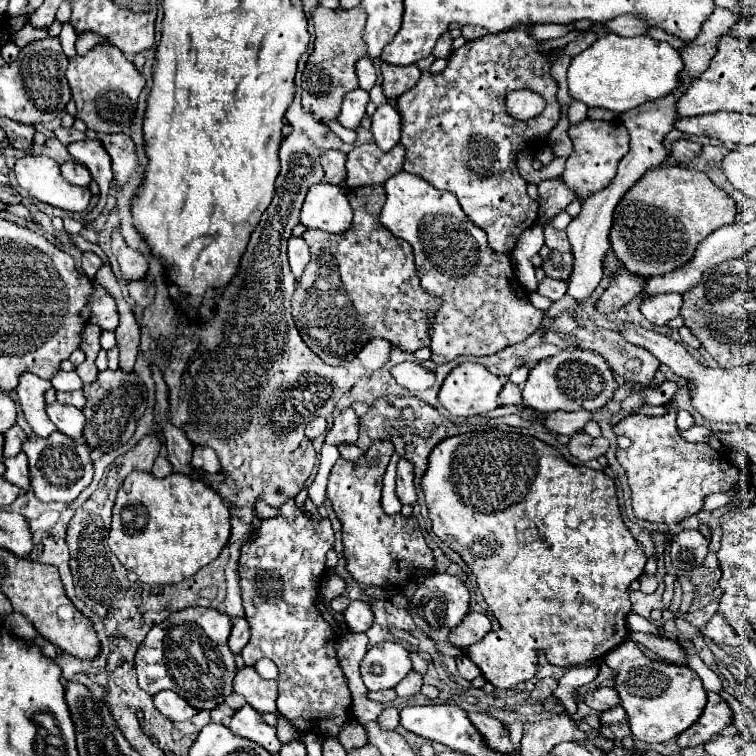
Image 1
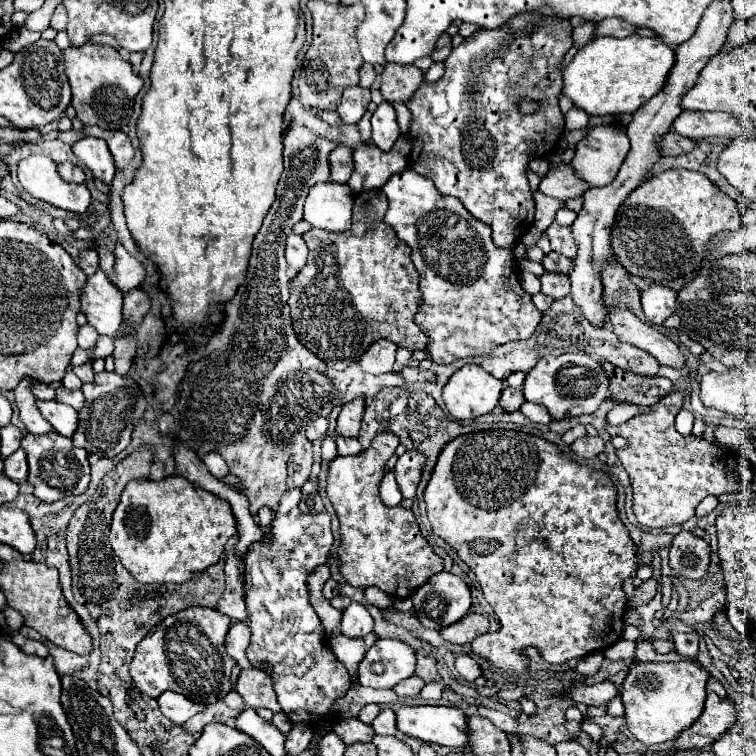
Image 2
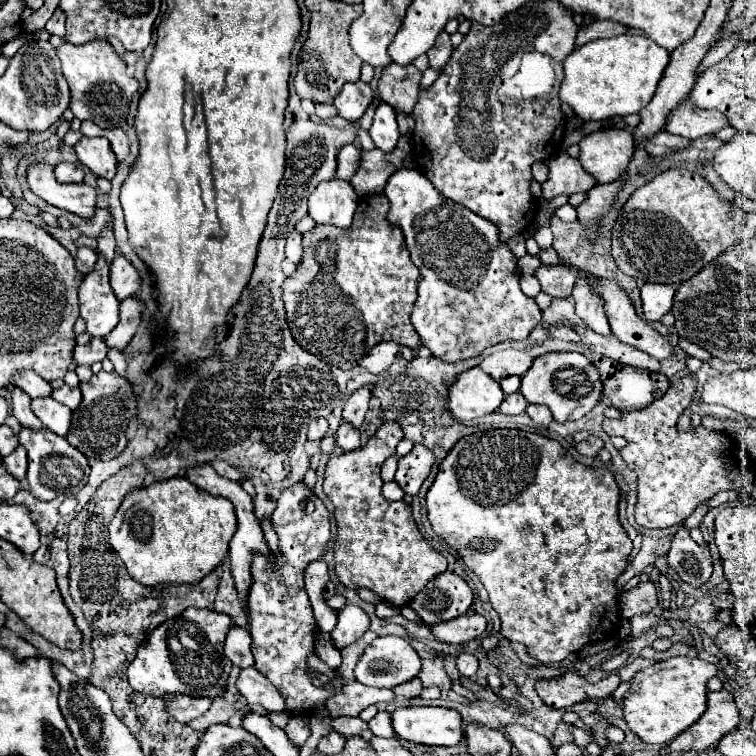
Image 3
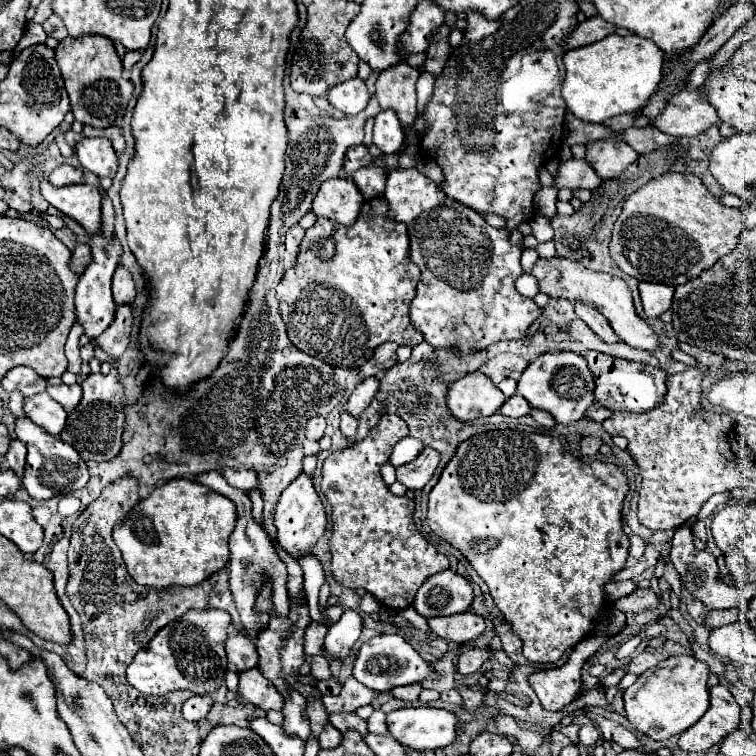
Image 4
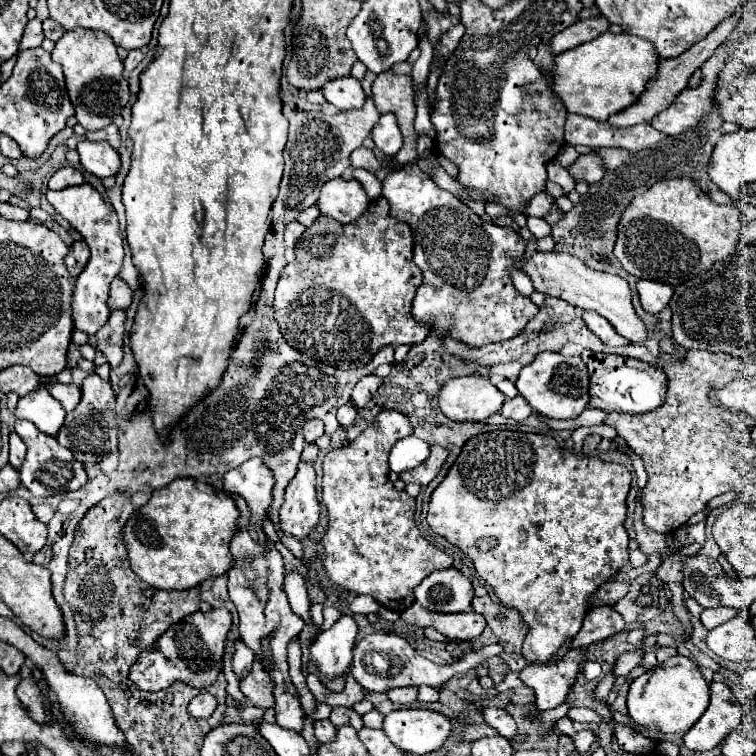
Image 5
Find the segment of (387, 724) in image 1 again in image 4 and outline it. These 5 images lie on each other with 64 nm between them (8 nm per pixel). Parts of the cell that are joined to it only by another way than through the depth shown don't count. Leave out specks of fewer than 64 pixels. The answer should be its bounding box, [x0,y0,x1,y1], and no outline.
[368,710,388,734]

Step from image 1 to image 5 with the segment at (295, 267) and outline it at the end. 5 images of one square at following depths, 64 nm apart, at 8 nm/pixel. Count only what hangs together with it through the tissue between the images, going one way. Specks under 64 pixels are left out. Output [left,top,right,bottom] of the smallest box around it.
[284,222,306,248]

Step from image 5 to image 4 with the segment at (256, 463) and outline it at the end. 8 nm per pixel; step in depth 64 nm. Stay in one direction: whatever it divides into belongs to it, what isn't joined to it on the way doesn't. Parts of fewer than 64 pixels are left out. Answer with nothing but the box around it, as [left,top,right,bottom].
[222,468,258,490]

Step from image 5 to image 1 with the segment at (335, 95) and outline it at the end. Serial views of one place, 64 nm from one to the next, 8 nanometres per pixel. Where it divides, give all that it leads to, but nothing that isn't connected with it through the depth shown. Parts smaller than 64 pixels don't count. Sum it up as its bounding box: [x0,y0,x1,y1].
[340,88,370,130]

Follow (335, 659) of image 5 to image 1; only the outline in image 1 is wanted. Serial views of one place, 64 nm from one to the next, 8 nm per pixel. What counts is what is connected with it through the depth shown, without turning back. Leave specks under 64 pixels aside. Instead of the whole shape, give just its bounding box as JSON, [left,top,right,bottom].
[344,600,374,632]

